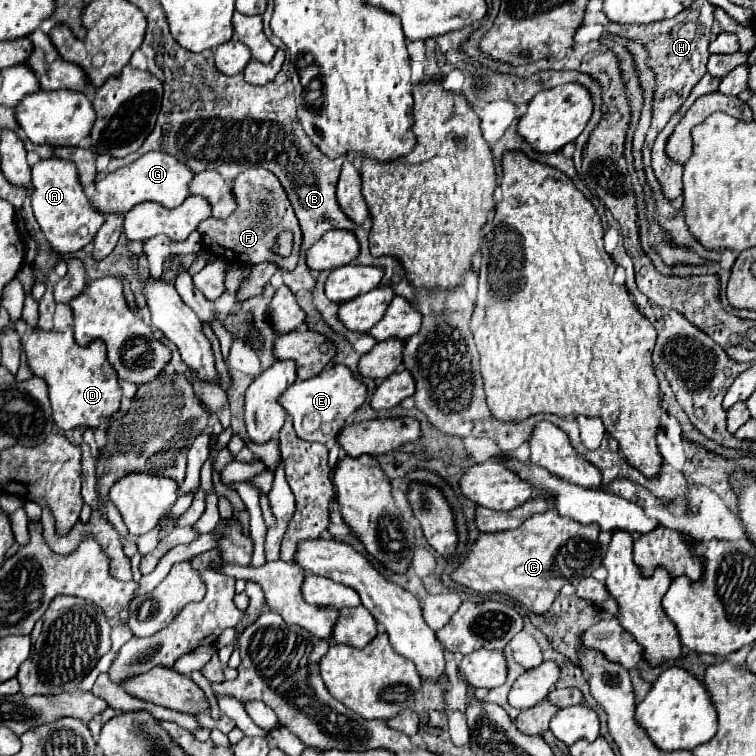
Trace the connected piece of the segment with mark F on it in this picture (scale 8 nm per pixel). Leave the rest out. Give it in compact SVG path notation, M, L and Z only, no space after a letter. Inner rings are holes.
M254 166L244 170L232 186L232 192L236 194L236 202L238 208L232 214L232 218L226 218L224 222L216 220L216 218L208 218L198 226L198 232L202 234L202 244L208 252L212 252L214 256L222 256L230 262L246 262L246 264L260 264L260 262L274 262L284 270L294 270L300 258L300 246L302 246L302 230L298 224L298 218L290 206L290 200L280 184L280 180L266 168L262 166ZM260 200L268 202L270 214L266 218L260 216L262 208L260 208ZM282 230L290 230L294 234L294 248L292 254L288 258L278 256L272 252L272 246L276 244L276 238Z

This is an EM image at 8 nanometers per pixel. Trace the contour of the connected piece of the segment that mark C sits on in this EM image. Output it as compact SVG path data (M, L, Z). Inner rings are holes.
M548 510L534 514L514 530L480 534L474 542L468 558L452 574L452 580L480 592L502 592L536 614L544 614L564 582L578 584L602 566L602 548L598 544L600 528L596 524L580 524L572 518Z

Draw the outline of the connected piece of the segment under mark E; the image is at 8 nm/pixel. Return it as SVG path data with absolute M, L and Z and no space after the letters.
M336 364L330 370L320 372L316 378L296 380L282 396L280 404L288 414L292 414L294 430L302 440L308 442L332 442L342 432L346 418L356 412L368 398L368 386L356 378L348 366Z

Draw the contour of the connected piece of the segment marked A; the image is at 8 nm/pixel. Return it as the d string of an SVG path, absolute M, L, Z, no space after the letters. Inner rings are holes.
M60 158L40 160L32 166L32 186L32 210L46 240L50 242L50 248L60 254L82 250L96 236L96 230L104 222L104 214L94 210L88 202L78 178L76 164L72 160Z

